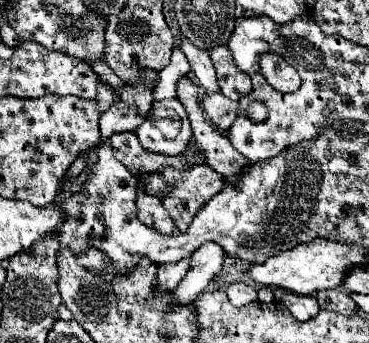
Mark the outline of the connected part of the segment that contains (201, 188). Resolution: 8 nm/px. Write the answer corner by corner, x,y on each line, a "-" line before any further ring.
191,165
185,169
175,169
175,167
163,167
159,171
163,175
163,179
169,183
169,195
165,195
163,203
165,209
169,211
171,219
175,221
179,231
185,231
189,227
189,223
193,221
195,213
213,197
221,191
223,187
223,179
209,167
209,165

